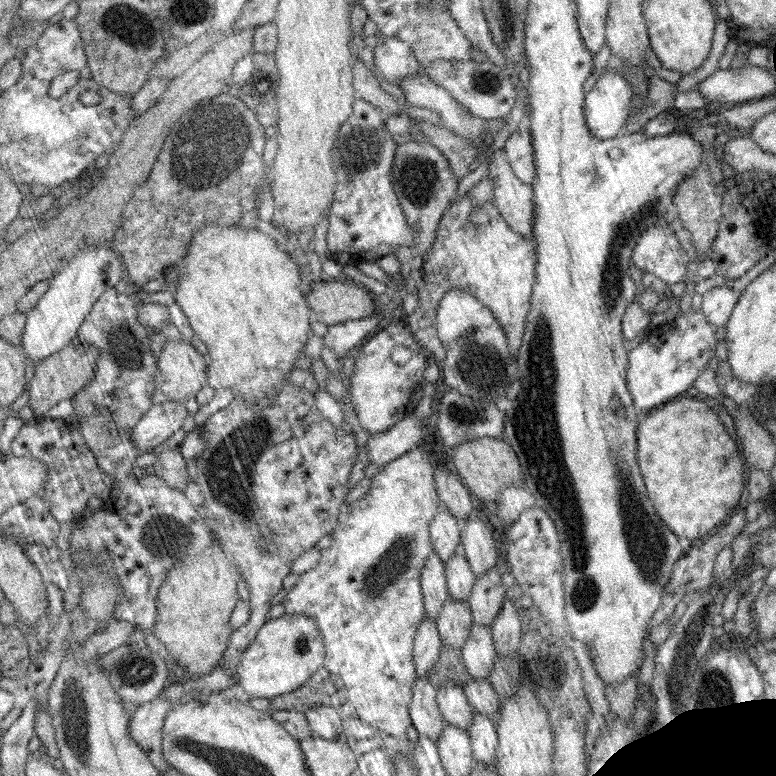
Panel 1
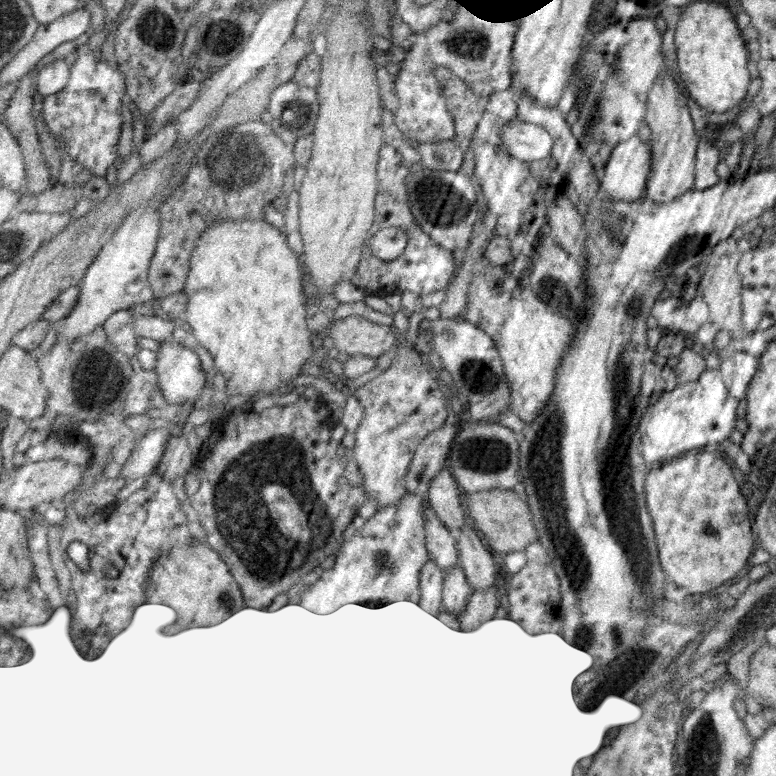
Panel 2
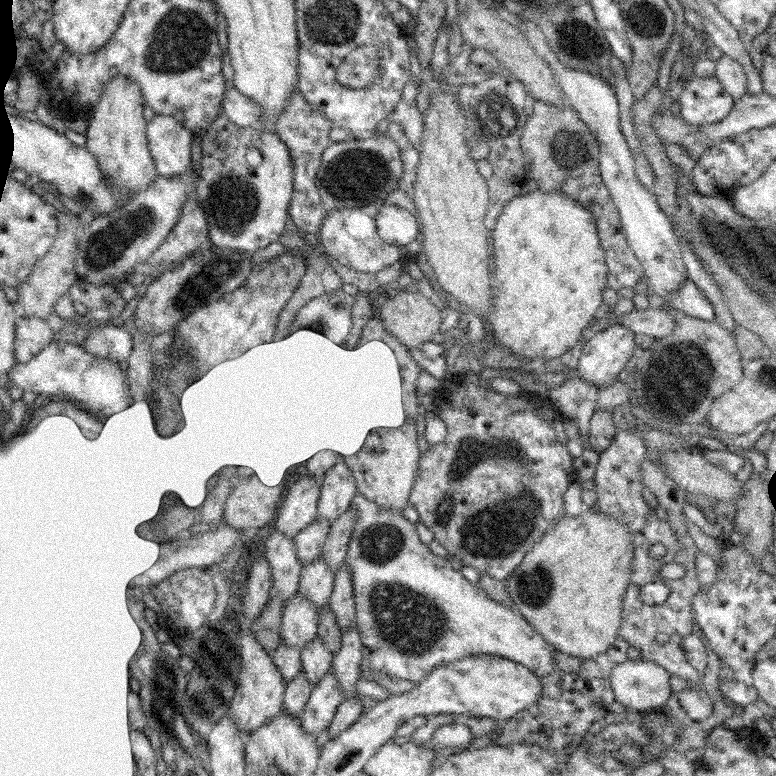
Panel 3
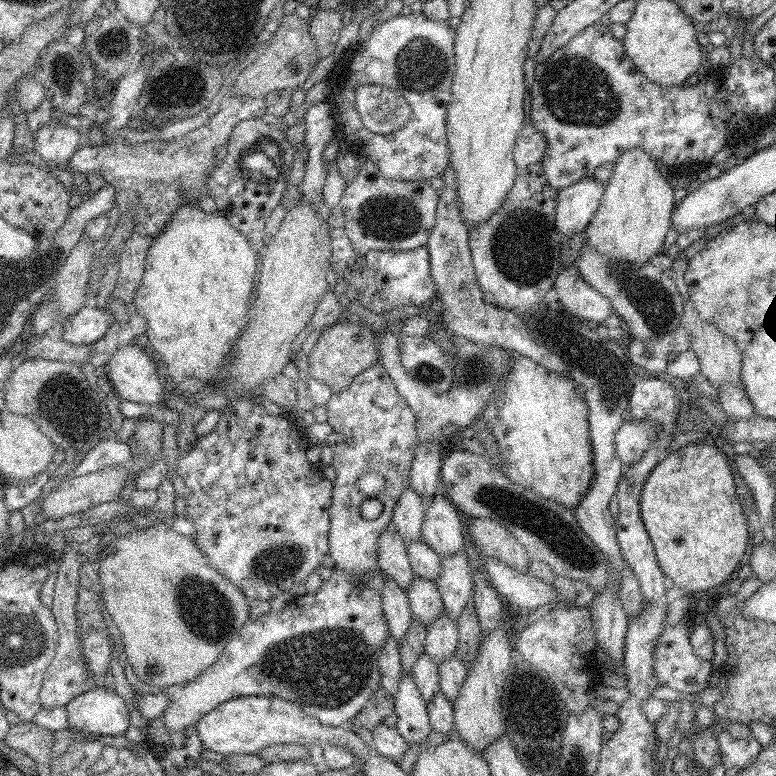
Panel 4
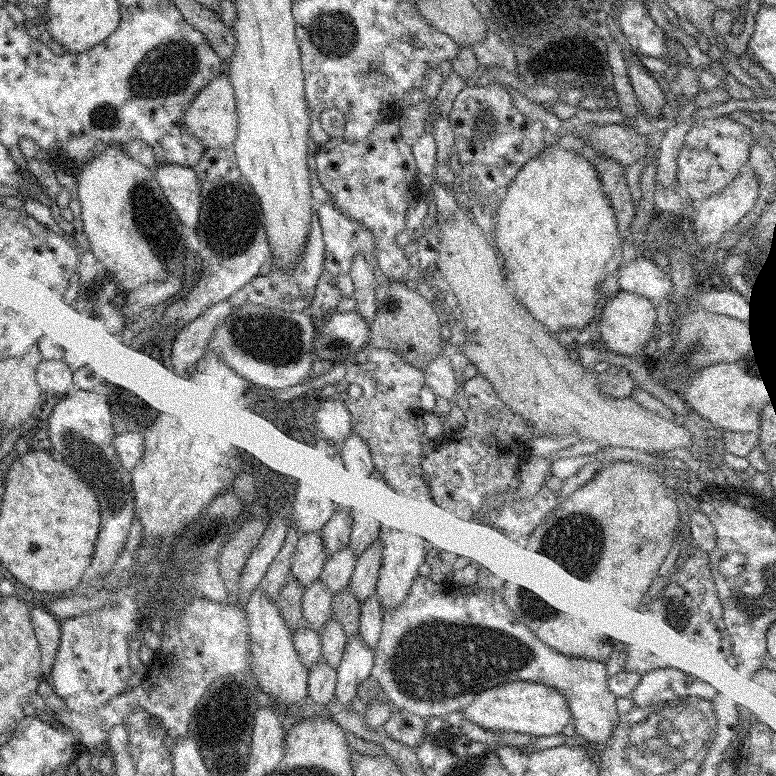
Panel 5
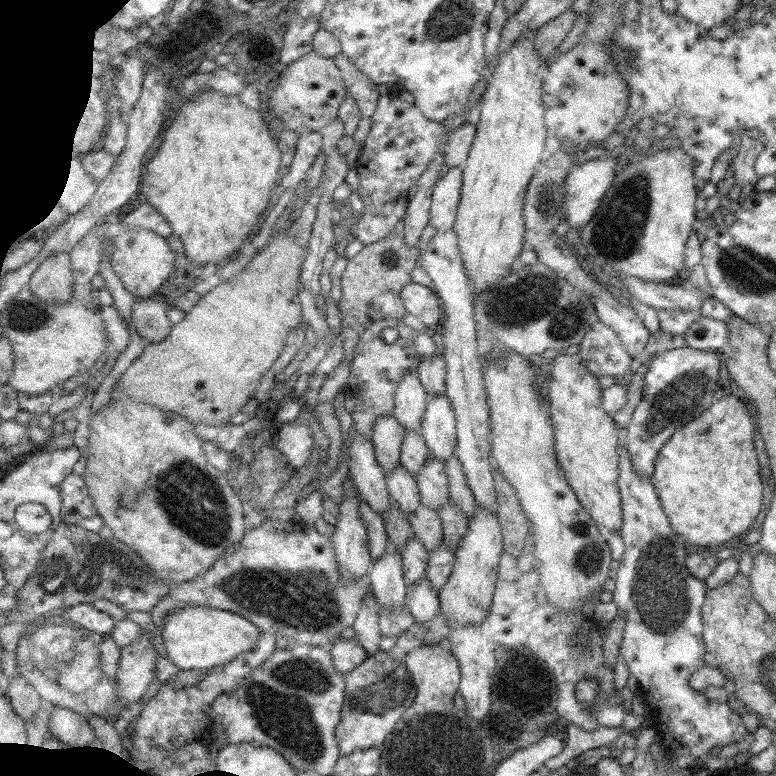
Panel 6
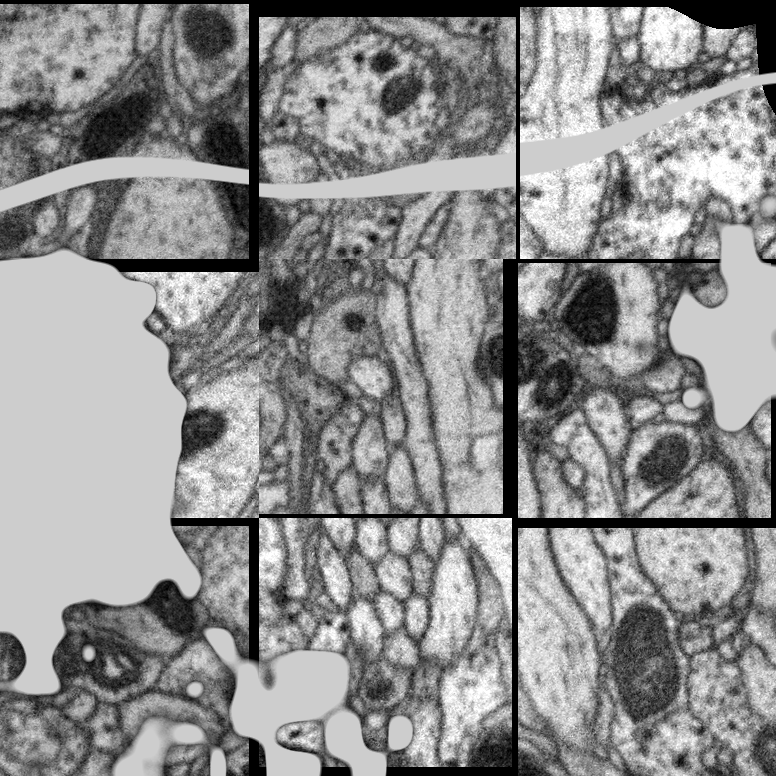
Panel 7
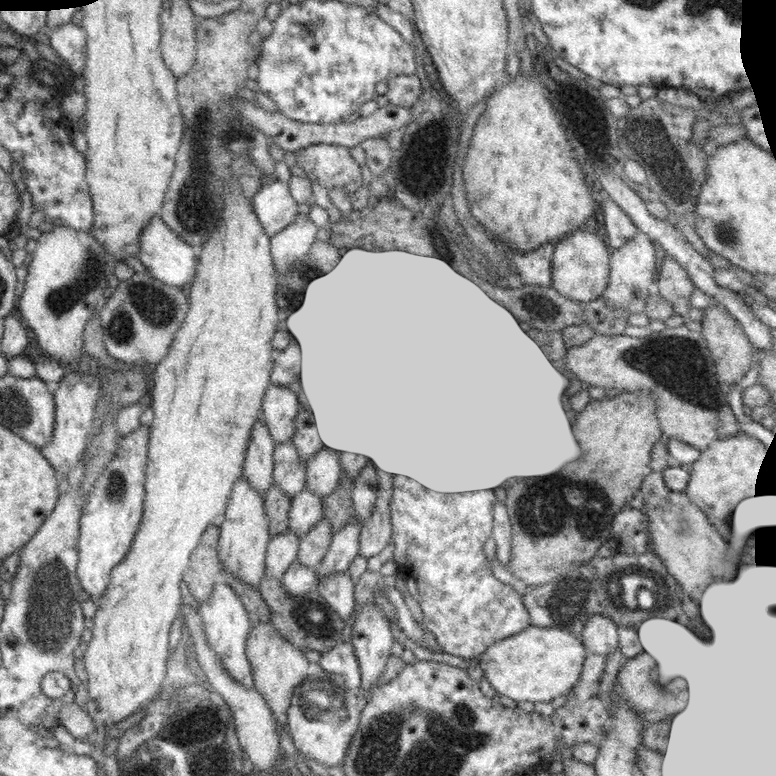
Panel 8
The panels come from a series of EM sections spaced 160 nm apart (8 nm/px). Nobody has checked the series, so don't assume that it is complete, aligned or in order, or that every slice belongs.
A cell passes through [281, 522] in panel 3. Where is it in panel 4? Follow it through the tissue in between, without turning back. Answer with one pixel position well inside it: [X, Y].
[442, 532]

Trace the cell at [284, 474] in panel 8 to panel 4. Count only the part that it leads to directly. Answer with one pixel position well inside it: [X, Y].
[455, 585]

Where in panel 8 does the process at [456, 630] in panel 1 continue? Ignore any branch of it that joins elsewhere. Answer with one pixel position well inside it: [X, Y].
[323, 471]

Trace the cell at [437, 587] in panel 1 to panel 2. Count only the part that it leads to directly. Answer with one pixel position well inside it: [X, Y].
[431, 589]

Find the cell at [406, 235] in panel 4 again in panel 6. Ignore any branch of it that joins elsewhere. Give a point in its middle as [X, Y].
[401, 143]

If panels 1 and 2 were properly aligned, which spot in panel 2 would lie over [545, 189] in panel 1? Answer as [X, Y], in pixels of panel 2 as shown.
[571, 236]

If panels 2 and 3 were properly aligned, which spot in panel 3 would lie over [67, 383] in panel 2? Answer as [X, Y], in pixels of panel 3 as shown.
[706, 387]

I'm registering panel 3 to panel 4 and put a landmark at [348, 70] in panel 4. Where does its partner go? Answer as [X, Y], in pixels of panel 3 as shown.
[409, 29]

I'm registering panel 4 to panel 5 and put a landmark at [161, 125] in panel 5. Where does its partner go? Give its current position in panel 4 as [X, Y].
[586, 152]

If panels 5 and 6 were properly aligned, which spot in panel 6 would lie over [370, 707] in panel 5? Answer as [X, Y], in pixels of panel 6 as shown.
[373, 649]

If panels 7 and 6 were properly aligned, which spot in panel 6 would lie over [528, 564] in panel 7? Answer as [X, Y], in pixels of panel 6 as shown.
[548, 481]

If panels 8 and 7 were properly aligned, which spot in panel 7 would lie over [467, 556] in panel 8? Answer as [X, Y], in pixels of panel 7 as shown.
[222, 617]

